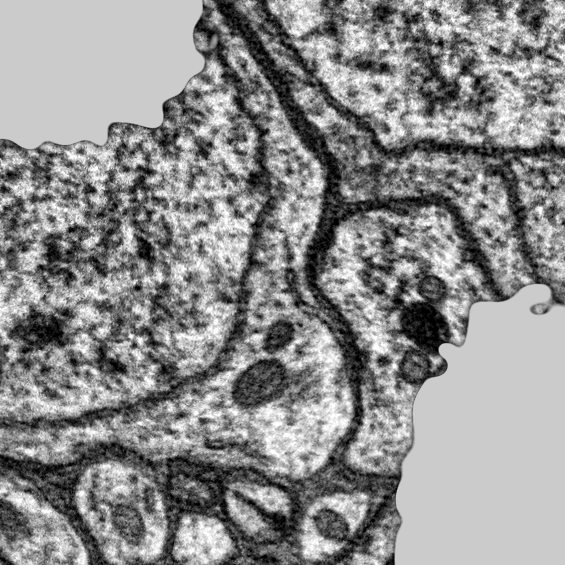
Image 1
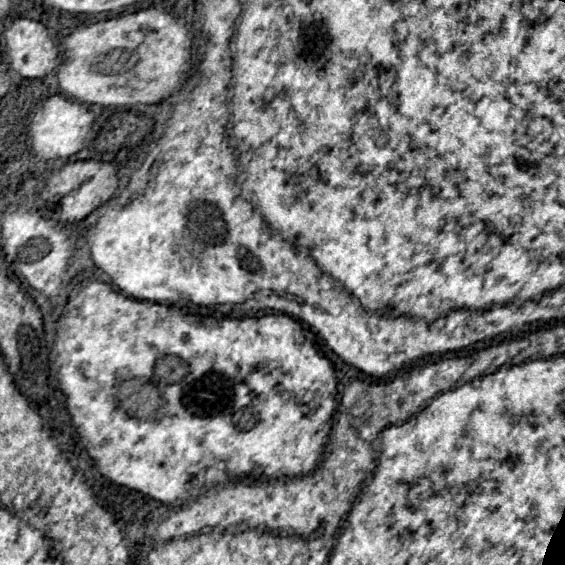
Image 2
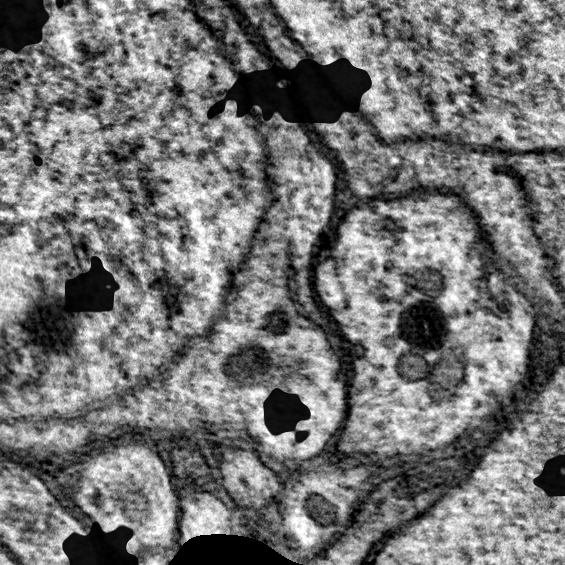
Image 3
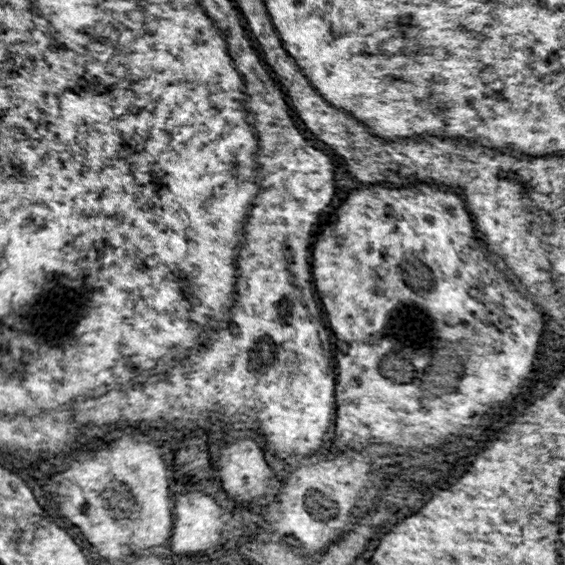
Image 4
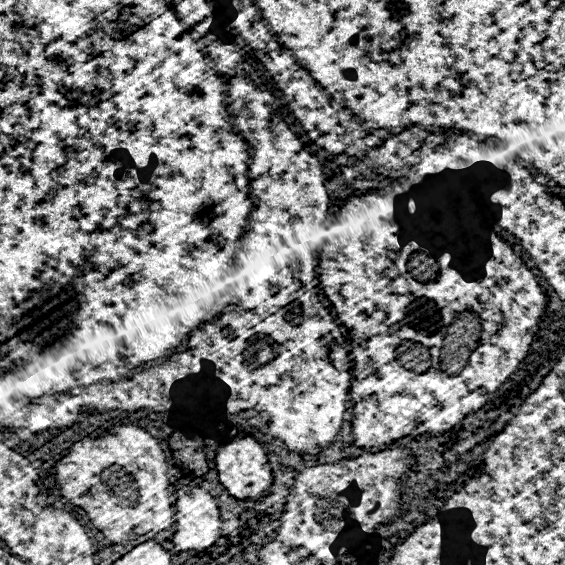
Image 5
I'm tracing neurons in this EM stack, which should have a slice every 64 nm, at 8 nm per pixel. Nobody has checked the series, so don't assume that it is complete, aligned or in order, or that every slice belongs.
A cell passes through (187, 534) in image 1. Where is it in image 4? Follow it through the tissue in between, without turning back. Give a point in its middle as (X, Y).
(198, 525)

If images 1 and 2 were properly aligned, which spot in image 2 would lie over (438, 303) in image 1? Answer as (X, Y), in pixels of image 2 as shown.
(226, 419)

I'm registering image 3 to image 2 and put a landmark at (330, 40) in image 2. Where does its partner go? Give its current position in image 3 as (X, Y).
(40, 310)

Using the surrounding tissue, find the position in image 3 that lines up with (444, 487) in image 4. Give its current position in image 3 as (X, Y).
(454, 483)

